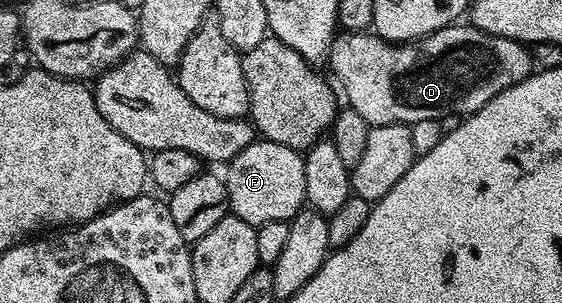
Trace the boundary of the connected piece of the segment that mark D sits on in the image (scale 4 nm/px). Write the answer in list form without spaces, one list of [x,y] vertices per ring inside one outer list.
[[[470,23],[446,25],[445,28],[413,42],[394,43],[371,31],[342,32],[331,43],[327,61],[343,85],[346,104],[353,108],[369,126],[393,126],[442,120],[447,115],[467,117],[476,113],[502,89],[524,81],[533,72],[532,50],[522,41],[494,37]]]

